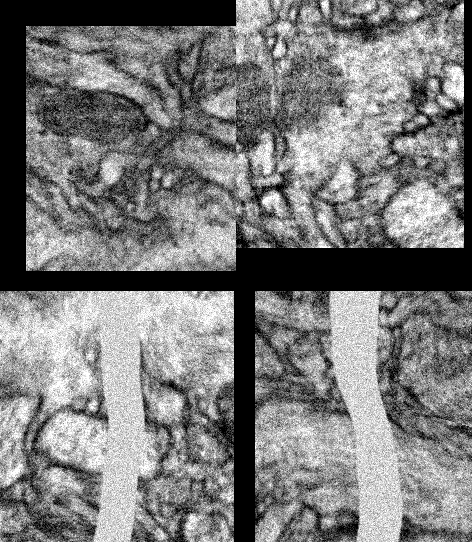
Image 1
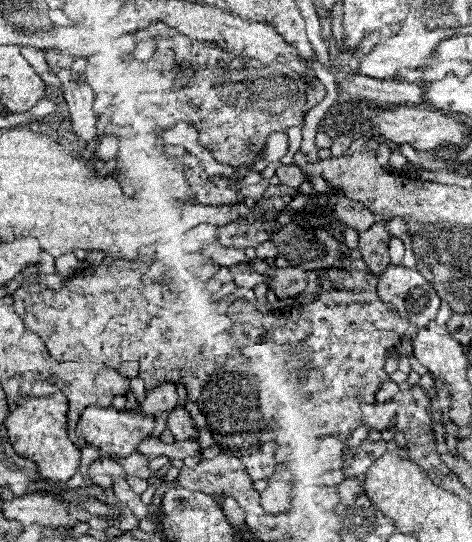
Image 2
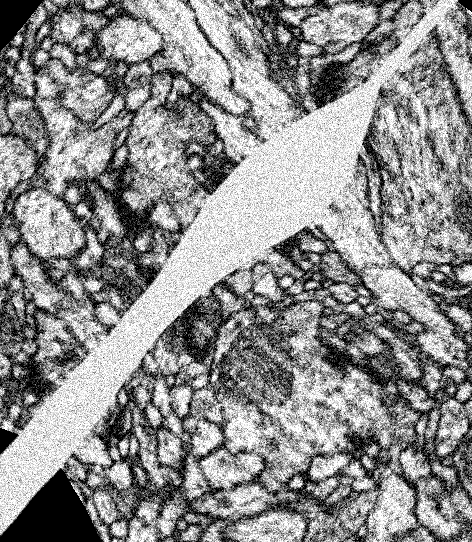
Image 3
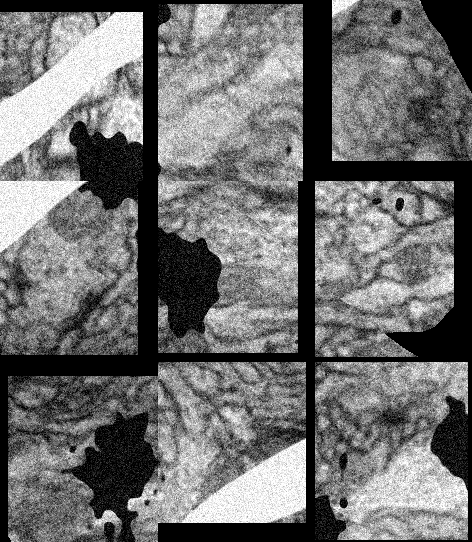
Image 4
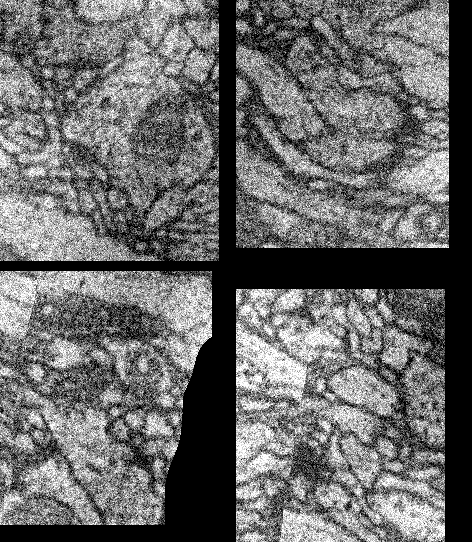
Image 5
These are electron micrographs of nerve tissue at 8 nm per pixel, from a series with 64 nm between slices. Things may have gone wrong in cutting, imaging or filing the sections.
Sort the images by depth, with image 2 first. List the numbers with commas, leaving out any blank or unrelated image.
2, 1, 4, 3, 5

